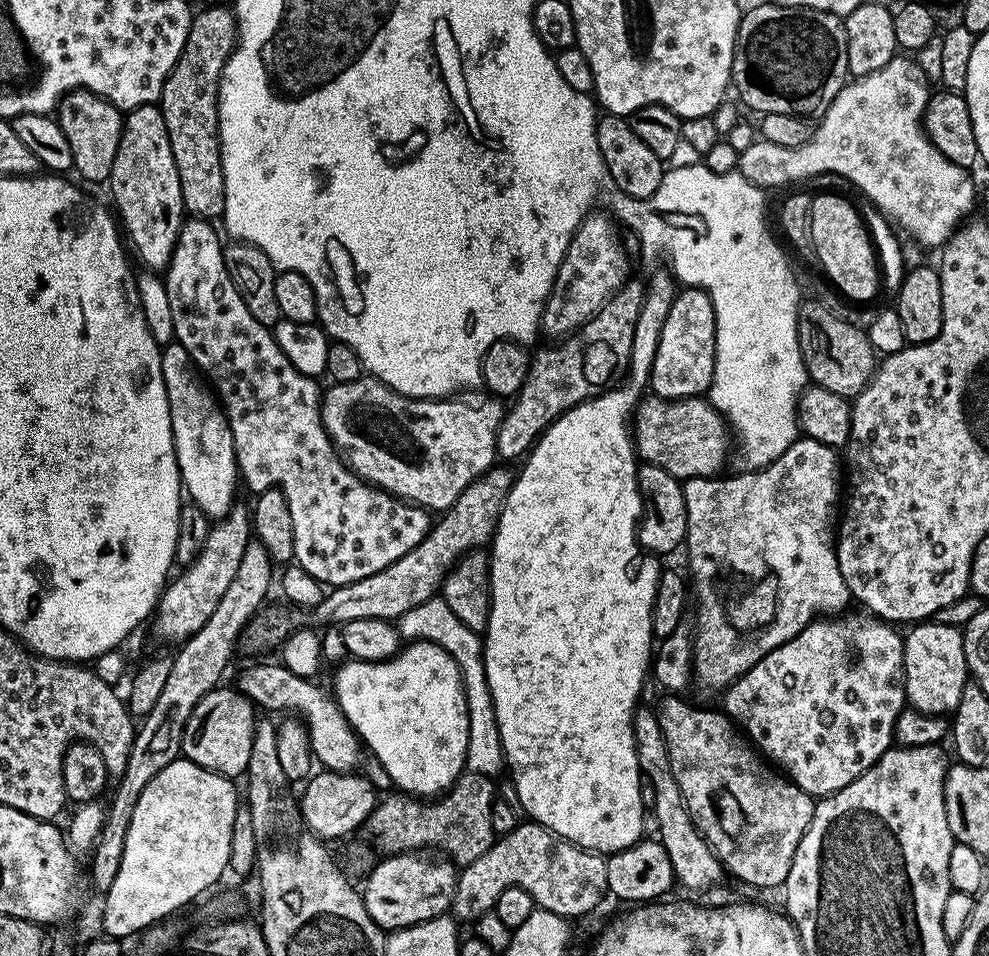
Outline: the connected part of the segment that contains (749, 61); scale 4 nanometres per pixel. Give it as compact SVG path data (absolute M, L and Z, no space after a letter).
M774 2L760 4L749 12L747 9L741 15L732 59L732 84L734 92L740 95L739 103L753 108L756 114L811 117L811 112L819 113L832 103L849 76L848 35L841 17L813 8L778 6Z

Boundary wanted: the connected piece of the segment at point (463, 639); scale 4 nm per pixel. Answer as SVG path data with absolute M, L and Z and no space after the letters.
M433 598L414 606L414 610L406 610L398 621L398 631L405 641L429 640L442 650L446 650L460 667L464 679L464 693L468 703L468 759L466 768L469 772L477 772L489 778L506 768L502 738L498 734L498 722L494 718L494 702L490 694L490 686L486 682L484 669L484 642L481 633L470 630L450 606L446 606L443 598Z

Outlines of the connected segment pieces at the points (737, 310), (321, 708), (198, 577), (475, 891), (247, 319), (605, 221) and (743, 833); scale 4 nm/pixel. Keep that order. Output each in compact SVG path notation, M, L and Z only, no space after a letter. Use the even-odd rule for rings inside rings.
M704 162L682 166L681 168L669 167L664 173L658 190L646 202L648 212L640 212L636 216L636 224L641 228L640 236L644 239L644 252L652 256L655 252L664 252L668 259L667 267L673 277L681 285L690 288L700 288L707 292L710 302L714 306L716 315L716 361L714 362L714 378L706 393L707 399L724 415L729 429L741 440L740 465L744 470L755 470L772 464L782 454L786 454L789 446L801 435L800 422L796 419L796 403L800 401L800 394L809 383L808 371L802 358L802 350L798 342L798 314L802 303L800 288L796 285L796 276L788 264L772 264L772 236L768 233L768 224L764 221L764 196L765 189L754 186L747 178L735 170L728 173L715 173L707 168Z
M283 662L276 664L252 664L240 672L234 681L235 687L261 709L273 708L276 712L297 712L299 719L308 729L308 741L317 765L329 772L351 772L357 767L362 753L362 741L356 731L348 725L339 704L315 683L315 679L299 676L286 670Z
M233 503L232 509L209 527L208 537L196 561L187 565L181 571L184 573L176 581L173 579L160 593L154 609L154 619L151 621L158 639L176 642L190 639L206 625L210 614L217 609L218 602L234 580L243 551L254 536L249 505L240 503Z
M535 822L517 823L512 832L501 835L474 862L463 865L456 878L451 915L457 921L475 922L484 912L495 909L498 894L510 886L526 890L534 898L537 909L553 912L565 918L584 916L592 912L604 896L609 895L606 882L607 859L599 852L580 848L563 840L550 829Z
M188 218L180 225L180 233L176 239L176 245L172 251L172 257L168 263L162 279L166 286L166 298L170 298L170 314L174 314L174 340L175 343L186 346L190 358L195 362L196 367L210 381L222 407L224 415L228 417L228 425L234 438L234 454L236 455L236 466L239 479L246 487L252 491L252 494L265 492L270 488L279 488L284 493L288 509L290 510L290 522L294 522L294 560L300 563L300 568L308 576L313 576L313 581L319 582L324 586L335 586L338 584L349 584L358 582L358 578L370 578L370 574L378 574L378 570L386 570L402 554L410 554L418 542L426 538L430 527L429 513L420 505L400 499L399 496L392 496L389 492L383 492L376 485L368 483L360 476L356 475L343 460L340 459L340 453L332 444L327 430L324 429L324 423L320 417L320 401L322 399L322 388L319 388L317 381L313 377L302 374L290 366L286 354L278 346L275 335L270 328L258 322L257 318L247 309L246 302L243 301L234 282L228 275L227 262L224 260L225 245L220 244L220 236L211 228L209 221L204 218Z
M594 212L585 215L582 223L576 227L556 272L552 292L544 304L543 335L556 336L552 338L571 336L629 279L628 256L620 245L615 222L600 212Z
M676 694L661 697L654 704L654 711L664 731L674 778L682 790L682 798L694 826L704 835L704 841L712 847L731 875L733 872L742 883L752 888L779 889L790 874L798 842L802 842L802 834L810 826L817 801L762 758L761 753L745 739L741 729L723 711L711 712L708 708L683 704Z

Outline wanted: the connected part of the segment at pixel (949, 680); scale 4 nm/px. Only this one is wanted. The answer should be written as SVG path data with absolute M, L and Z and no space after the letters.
M932 618L927 622L916 622L904 636L904 698L911 707L922 710L926 714L944 716L956 711L962 698L962 690L970 683L966 651L963 649L964 634L957 625L942 624L939 619Z

